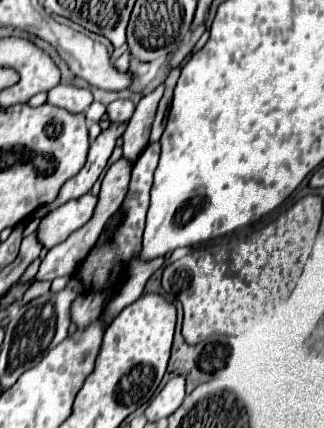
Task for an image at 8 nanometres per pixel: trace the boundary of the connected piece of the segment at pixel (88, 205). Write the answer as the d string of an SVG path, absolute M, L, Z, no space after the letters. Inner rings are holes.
M84 194L82 198L66 202L66 206L60 206L54 210L54 214L48 214L42 218L38 226L38 238L44 248L52 248L60 242L64 242L72 232L82 228L94 214L98 198L92 194Z

